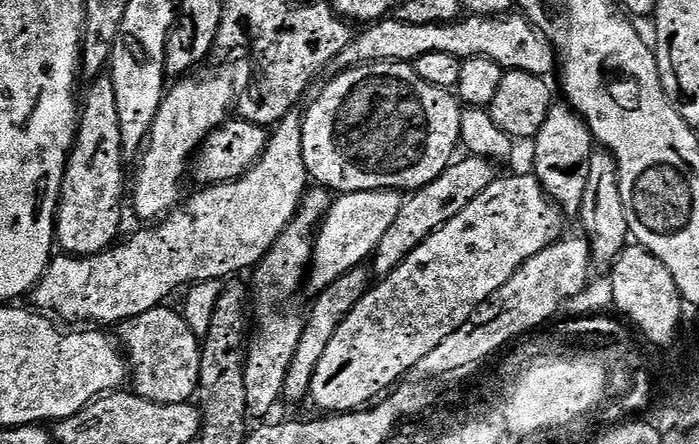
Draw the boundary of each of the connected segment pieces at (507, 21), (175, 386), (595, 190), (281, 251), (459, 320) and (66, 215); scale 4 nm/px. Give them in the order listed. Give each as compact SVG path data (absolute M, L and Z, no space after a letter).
M520 14L503 16L465 15L442 24L414 26L399 18L381 18L369 23L364 33L357 35L337 54L335 63L347 70L362 64L414 62L422 54L454 54L461 58L484 57L498 63L505 70L529 72L535 76L551 77L554 68L554 49L539 35L530 21Z
M161 306L123 321L118 328L119 343L125 352L133 391L158 404L178 404L191 401L198 391L201 341L183 315Z
M598 148L593 151L590 178L586 182L586 194L582 197L578 221L584 227L583 235L588 241L592 259L597 265L611 265L629 243L630 233L626 222L626 206L622 206L619 168L616 157L608 149Z
M319 186L309 187L301 198L300 206L296 209L296 214L292 217L291 222L284 227L282 234L278 234L274 246L270 246L270 250L254 269L254 275L256 275L256 284L254 280L254 330L256 326L256 333L253 331L247 341L244 362L246 410L253 421L263 421L265 419L263 416L276 403L281 403L283 383L287 370L291 366L291 360L297 349L299 339L303 334L305 323L305 317L296 313L296 304L292 299L299 294L300 287L306 284L306 277L312 267L312 252L316 248L318 229L324 223L324 217L327 216L329 208L332 207L332 201L333 197L330 195L329 189Z
M501 175L499 178L493 180L492 183L488 185L486 191L476 195L460 213L454 218L450 218L450 222L446 222L433 236L426 238L426 242L419 244L419 246L415 248L395 270L387 273L387 275L383 277L385 280L382 281L381 284L375 285L375 283L373 283L357 305L350 310L348 316L346 316L338 326L337 332L332 339L330 339L329 345L326 346L326 350L323 351L322 358L318 360L317 368L314 370L310 400L321 408L319 410L321 413L339 414L341 412L355 412L363 409L365 406L371 405L377 397L387 393L389 389L397 383L395 380L398 379L403 372L411 373L418 366L418 362L422 361L422 358L426 358L436 346L443 344L448 337L455 334L464 323L470 320L478 310L483 309L485 305L487 305L488 299L495 294L495 291L498 290L500 286L504 286L506 282L510 281L511 276L520 269L524 262L538 254L539 251L546 250L551 244L555 244L555 242L561 239L562 233L560 233L560 231L564 228L564 222L566 222L565 217L562 215L560 208L556 207L556 205L549 200L547 193L544 191L543 186L540 184L539 180L536 179L535 175L503 176L504 175Z
M111 75L95 77L88 97L83 97L82 111L78 116L76 139L71 141L68 165L64 168L64 181L60 187L60 206L56 209L56 244L69 256L96 256L117 243L120 219L124 212L124 163L122 126L119 125L118 105L115 101Z

